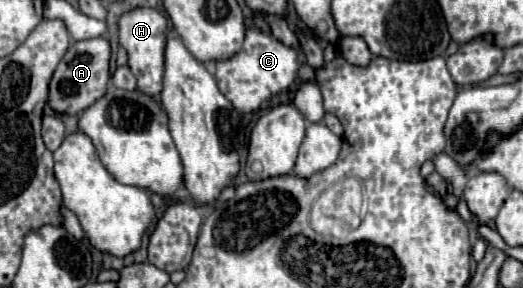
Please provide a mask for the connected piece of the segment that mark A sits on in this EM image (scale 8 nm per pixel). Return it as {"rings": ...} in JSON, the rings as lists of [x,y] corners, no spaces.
{"rings":[[[107,38],[73,42],[53,74],[49,86],[49,106],[55,112],[79,114],[91,104],[95,104],[101,96],[105,96],[107,82],[109,82],[109,58],[111,58],[111,46]]]}

